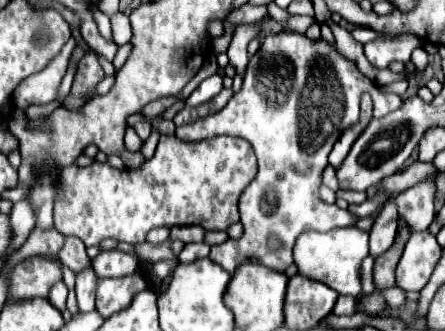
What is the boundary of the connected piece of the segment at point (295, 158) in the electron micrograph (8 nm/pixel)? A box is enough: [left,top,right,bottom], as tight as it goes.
[176,32,402,274]

